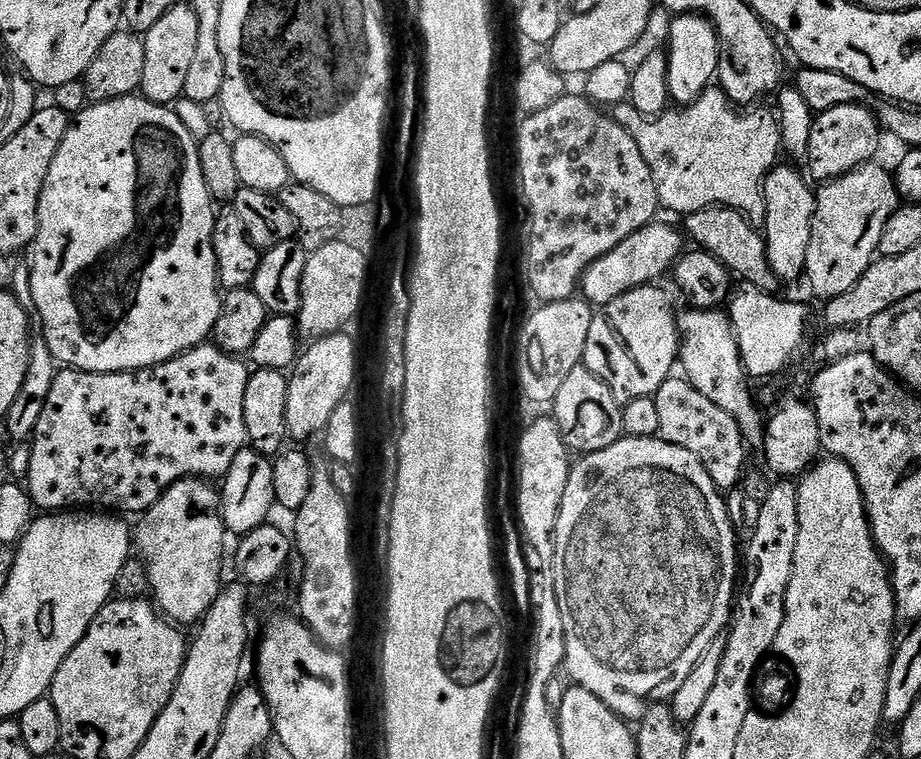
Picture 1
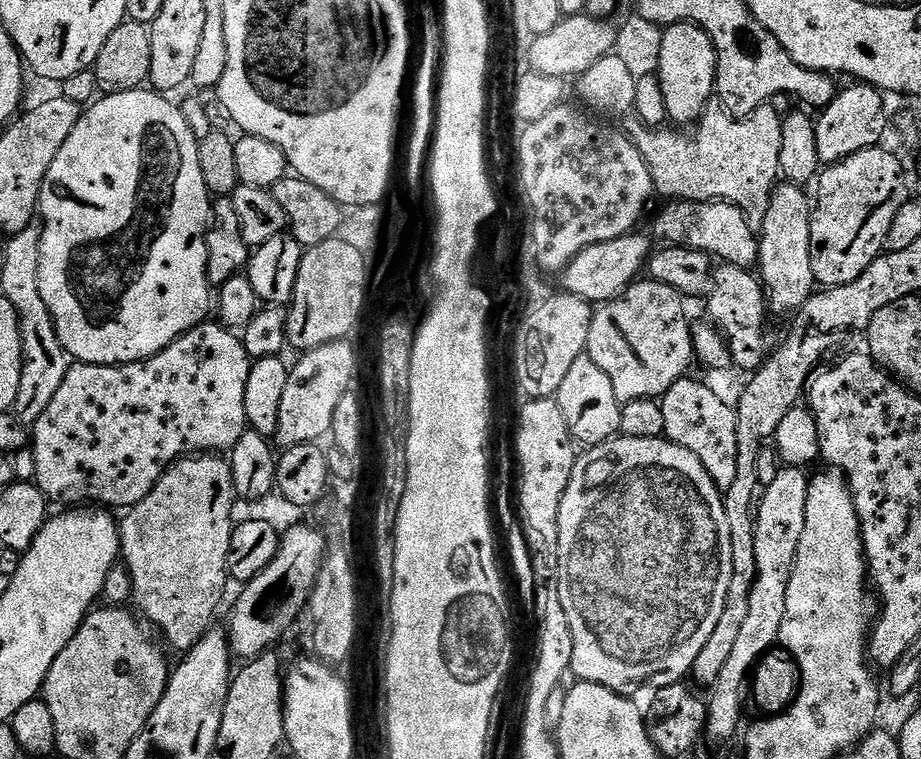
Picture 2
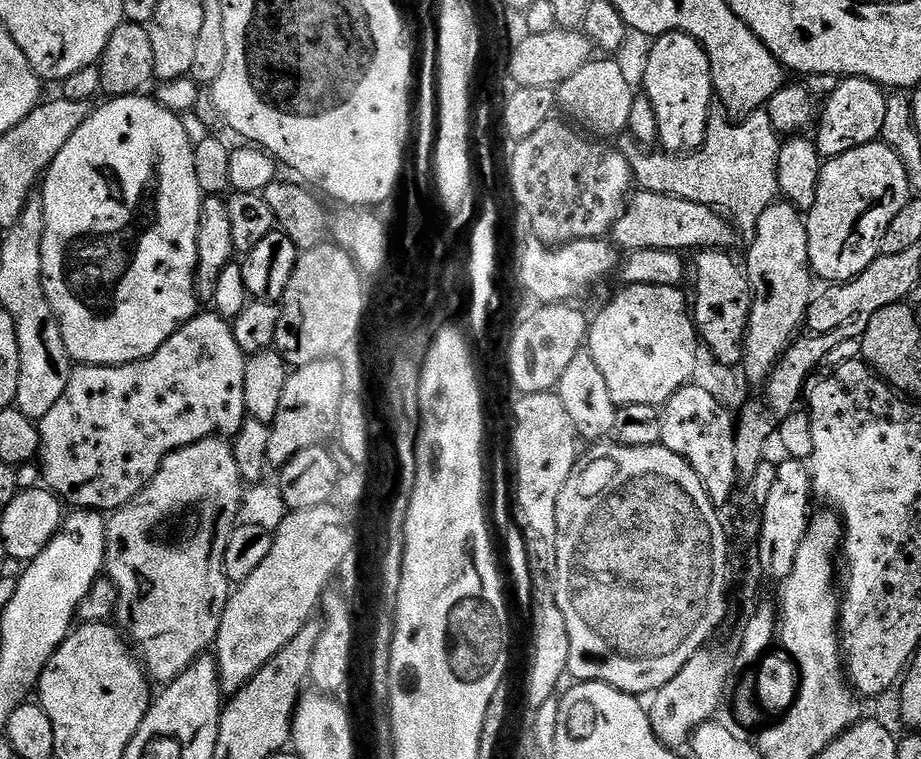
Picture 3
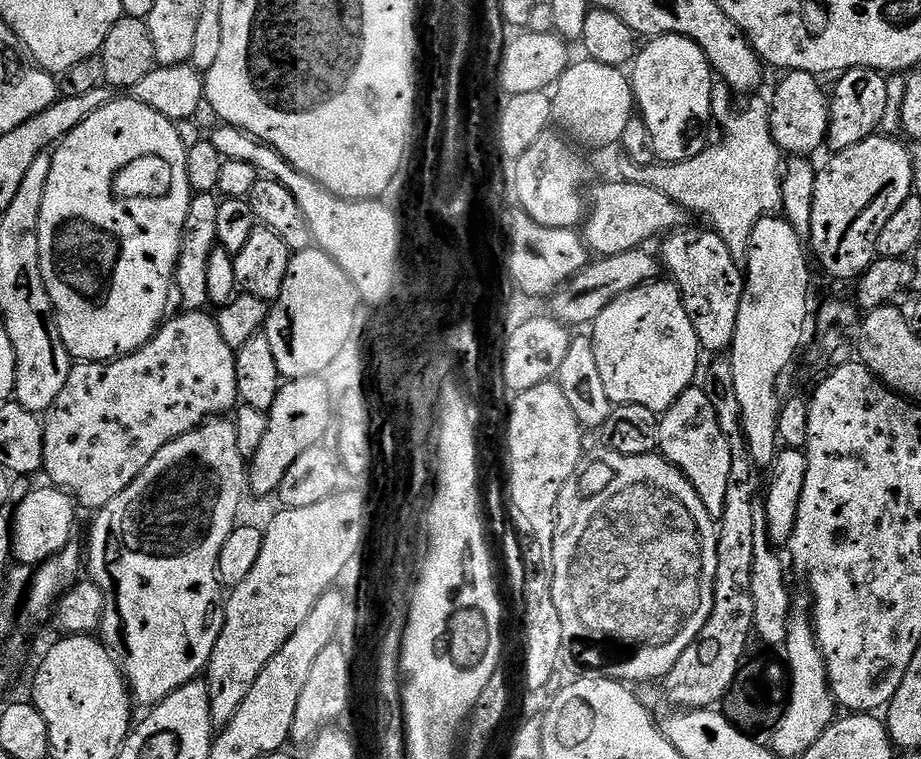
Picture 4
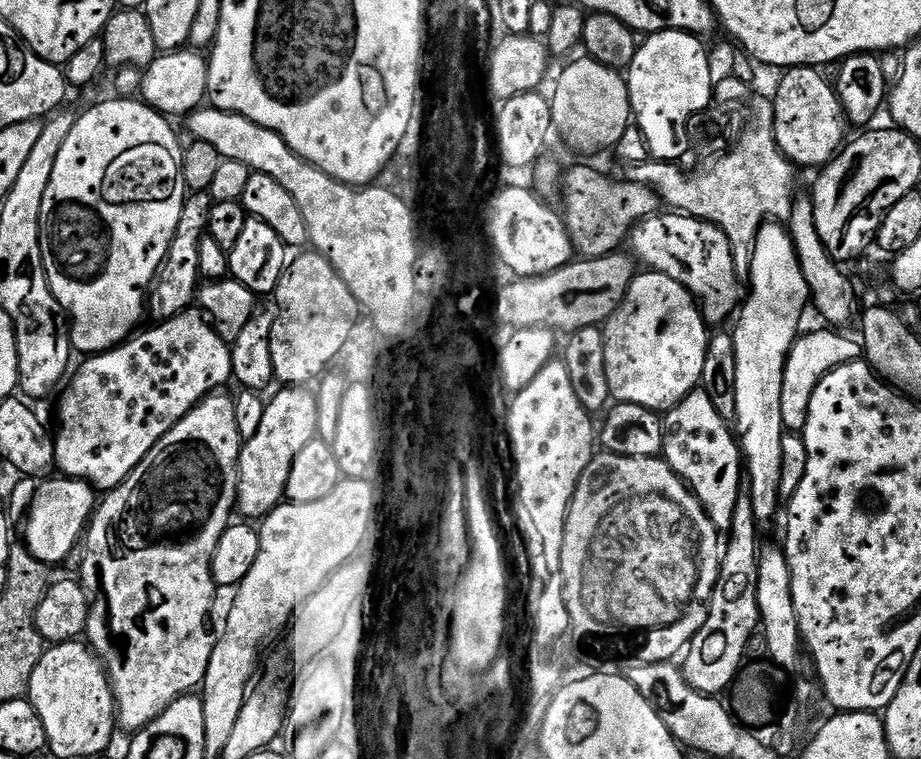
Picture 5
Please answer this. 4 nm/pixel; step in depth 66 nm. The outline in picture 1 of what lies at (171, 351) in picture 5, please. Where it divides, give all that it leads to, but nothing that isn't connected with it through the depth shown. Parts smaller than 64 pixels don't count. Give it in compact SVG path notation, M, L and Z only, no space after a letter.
M205 342L186 350L182 355L175 356L172 360L167 360L165 364L159 364L153 368L143 368L137 372L80 372L76 368L64 368L57 371L54 378L54 386L50 386L50 395L46 397L46 406L42 409L42 418L38 418L38 426L32 432L31 445L32 453L30 454L30 470L28 471L28 478L26 481L26 491L32 497L33 505L40 510L111 510L116 514L125 514L124 512L136 512L135 514L143 514L148 511L150 506L154 506L154 502L158 502L158 498L162 498L162 494L169 486L178 483L180 480L191 480L199 478L209 482L219 481L230 470L230 466L234 466L234 458L238 458L238 454L244 451L246 445L249 443L248 434L246 430L246 423L243 417L243 403L245 401L246 386L249 380L250 368L247 363L244 365L243 359L231 356L229 352L224 352L221 348L217 348L215 343Z

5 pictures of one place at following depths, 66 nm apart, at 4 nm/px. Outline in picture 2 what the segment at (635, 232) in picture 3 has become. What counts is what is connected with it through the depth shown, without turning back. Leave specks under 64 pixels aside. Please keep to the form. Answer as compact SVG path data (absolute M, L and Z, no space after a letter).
M682 200L667 205L656 216L656 232L664 239L663 243L678 248L688 248L691 252L704 252L709 258L715 258L720 264L732 264L735 268L752 270L760 259L760 245L757 233L750 230L748 221L741 208L723 202L693 202Z

